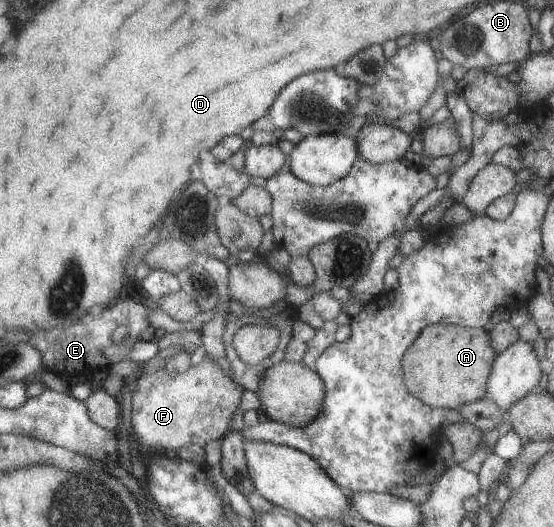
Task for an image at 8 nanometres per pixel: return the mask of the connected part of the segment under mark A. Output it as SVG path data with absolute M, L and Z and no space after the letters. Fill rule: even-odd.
M500 321L490 336L482 328L430 324L401 358L404 384L408 392L424 404L439 409L459 410L466 403L487 393L487 380L497 353L519 339L518 329L510 321Z

